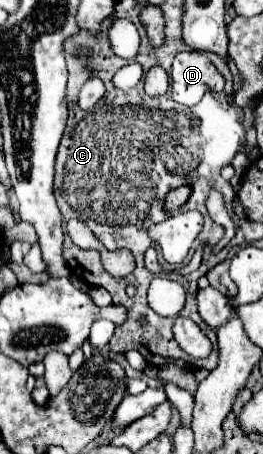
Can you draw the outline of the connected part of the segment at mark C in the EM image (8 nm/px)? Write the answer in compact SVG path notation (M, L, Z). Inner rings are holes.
M104 20L102 28L98 34L88 32L81 29L76 36L66 39L64 42L64 53L66 56L66 67L68 70L68 81L66 85L66 99L68 101L68 124L66 124L66 130L64 130L64 138L60 142L60 148L58 148L58 158L56 158L56 178L54 178L54 194L56 194L56 202L58 202L58 208L62 212L62 218L64 222L68 222L70 218L78 218L78 220L84 220L84 224L100 238L100 242L106 246L106 248L128 248L134 258L136 258L136 270L132 274L128 274L126 278L120 278L116 280L114 276L110 276L102 264L98 264L98 254L94 252L94 262L92 260L84 260L84 262L90 262L94 266L80 266L80 248L70 240L70 236L64 238L64 260L68 262L68 270L78 276L78 278L84 278L88 284L100 284L104 286L110 294L112 294L112 300L118 302L118 304L124 304L128 314L126 314L126 322L116 326L116 332L110 340L110 350L112 352L128 352L128 350L138 350L148 362L152 362L154 356L162 356L164 360L174 360L176 364L188 368L188 370L198 370L198 368L206 368L206 370L214 370L216 368L216 362L218 362L218 348L214 346L212 354L204 360L196 360L192 358L190 354L186 354L174 340L174 334L172 334L172 320L174 318L164 318L156 312L152 312L152 308L148 306L146 302L146 290L150 286L150 280L152 280L152 274L148 272L148 268L144 266L144 252L152 246L148 234L146 234L146 228L150 224L156 224L156 222L162 222L162 214L166 214L164 210L164 194L168 194L170 190L178 188L180 182L184 184L190 184L192 186L192 194L190 194L190 200L182 206L182 210L200 210L204 216L206 216L206 198L210 194L210 190L218 190L220 194L230 194L230 198L234 196L234 190L230 186L228 180L222 178L222 168L226 164L230 164L236 156L236 152L242 148L244 144L244 130L242 130L242 108L236 106L236 102L232 100L234 98L234 90L232 90L232 76L224 78L226 80L226 86L222 92L212 92L212 94L206 94L196 106L188 108L188 106L182 106L182 104L176 104L172 100L172 92L166 92L164 96L160 96L158 100L152 100L144 94L144 82L140 82L136 88L128 90L128 92L122 92L118 88L112 86L110 78L112 74L128 64L126 60L118 58L112 48L109 46L109 40L107 30L111 26L111 20ZM77 46L86 46L90 49L89 56L92 62L92 68L86 70L82 59L75 52ZM88 78L100 78L106 86L106 94L104 98L108 100L102 100L98 104L98 110L90 110L90 112L84 112L80 108L76 108L75 103L78 98L78 92L82 88ZM166 166L176 166L176 174L168 172ZM126 286L134 286L136 288L136 296L128 298L126 296Z

